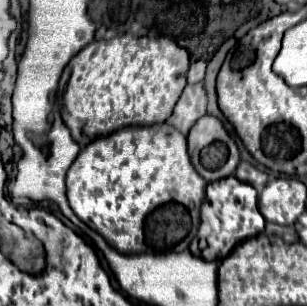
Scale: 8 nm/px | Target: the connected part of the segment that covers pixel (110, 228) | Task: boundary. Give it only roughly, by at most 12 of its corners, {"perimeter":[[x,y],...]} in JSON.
{"perimeter":[[186,85],[168,123],[126,127],[72,163],[72,211],[114,249],[150,253],[146,219],[200,211]]}

